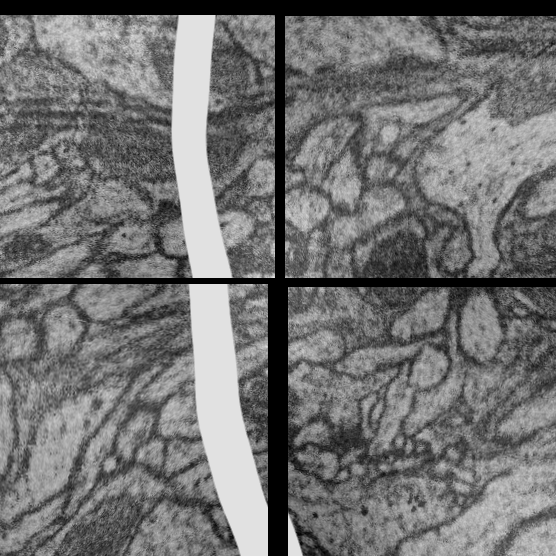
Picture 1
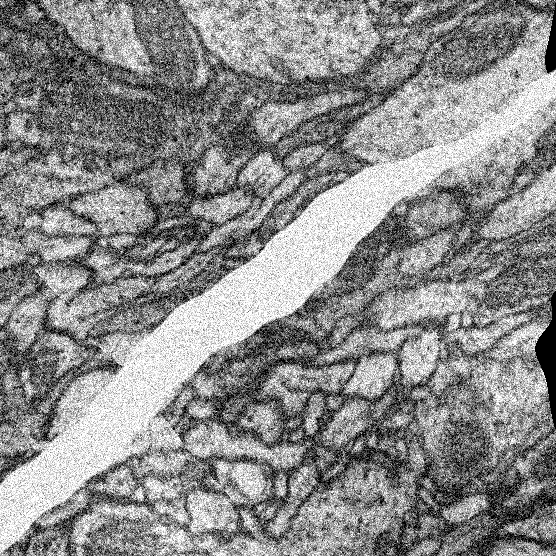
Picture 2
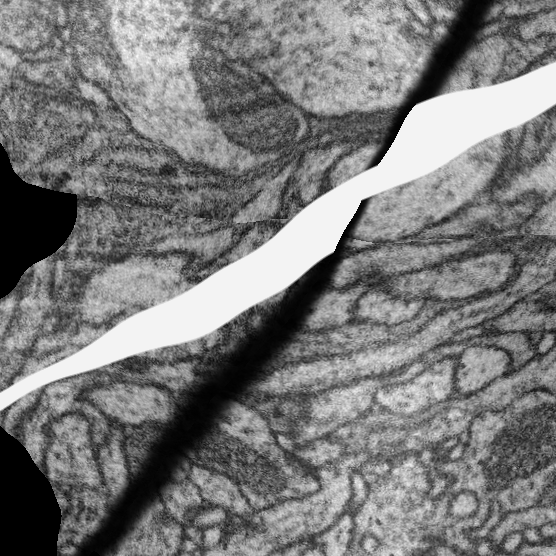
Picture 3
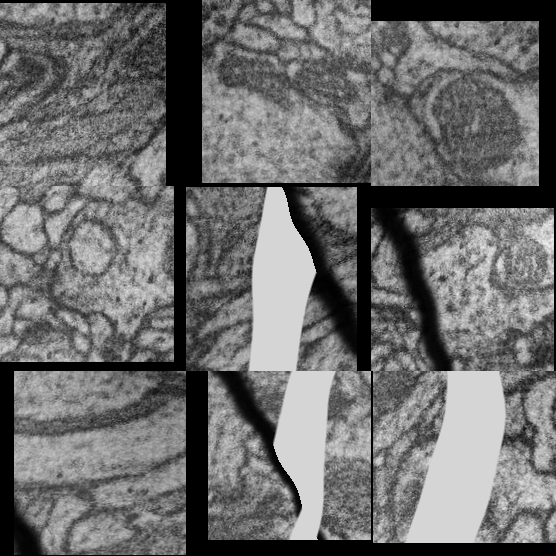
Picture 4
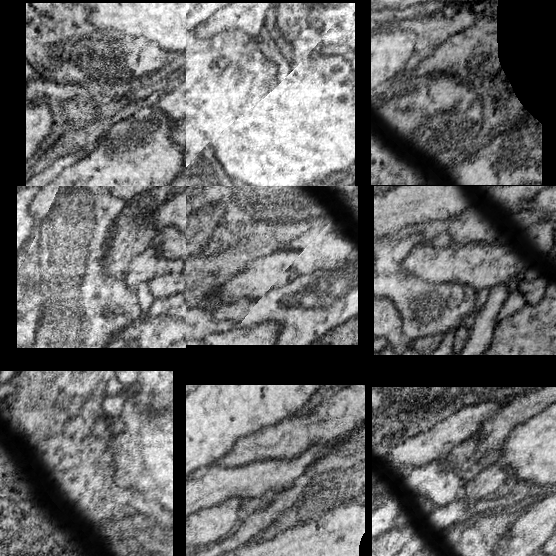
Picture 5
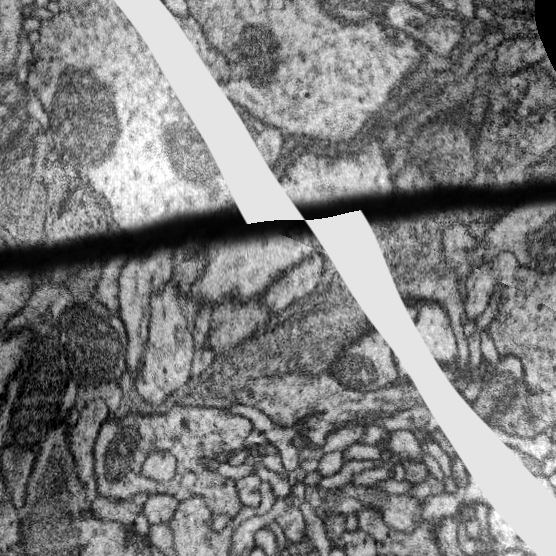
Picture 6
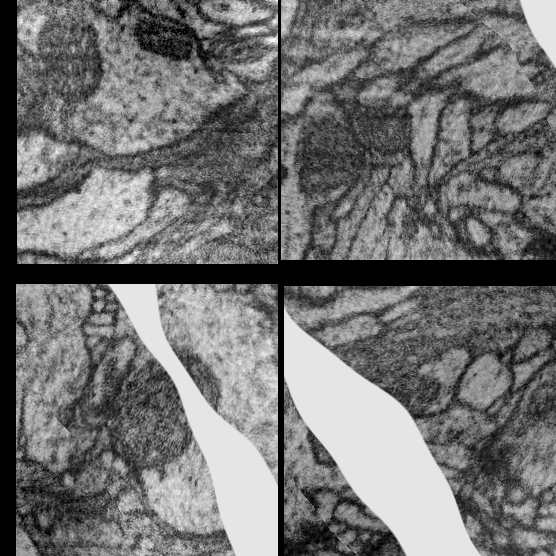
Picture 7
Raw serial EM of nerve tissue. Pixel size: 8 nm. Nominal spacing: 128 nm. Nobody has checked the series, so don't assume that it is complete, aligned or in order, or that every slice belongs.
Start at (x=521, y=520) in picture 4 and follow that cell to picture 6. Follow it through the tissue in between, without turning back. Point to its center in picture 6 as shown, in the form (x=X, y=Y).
(x=123, y=511)

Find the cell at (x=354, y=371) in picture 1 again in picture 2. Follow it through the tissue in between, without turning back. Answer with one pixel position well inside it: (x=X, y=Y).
(x=367, y=339)

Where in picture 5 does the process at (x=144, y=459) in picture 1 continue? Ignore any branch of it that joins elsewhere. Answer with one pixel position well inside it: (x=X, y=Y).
(x=175, y=306)

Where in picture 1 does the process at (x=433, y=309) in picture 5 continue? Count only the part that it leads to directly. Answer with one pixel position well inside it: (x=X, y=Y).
(x=322, y=462)

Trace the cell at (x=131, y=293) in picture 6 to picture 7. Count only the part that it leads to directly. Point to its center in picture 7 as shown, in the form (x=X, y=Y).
(x=424, y=113)

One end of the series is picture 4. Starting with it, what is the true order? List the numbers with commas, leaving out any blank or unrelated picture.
4, 7, 6, 3, 5, 2, 1

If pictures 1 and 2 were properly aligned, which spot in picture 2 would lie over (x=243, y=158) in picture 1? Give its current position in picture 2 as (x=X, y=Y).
(x=169, y=124)

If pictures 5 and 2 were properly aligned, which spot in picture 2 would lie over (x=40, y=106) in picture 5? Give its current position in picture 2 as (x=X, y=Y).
(x=379, y=26)

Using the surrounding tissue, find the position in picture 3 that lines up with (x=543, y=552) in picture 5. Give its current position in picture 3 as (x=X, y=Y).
(x=452, y=289)

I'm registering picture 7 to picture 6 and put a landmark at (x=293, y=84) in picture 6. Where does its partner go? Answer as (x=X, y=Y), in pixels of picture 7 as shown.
(x=95, y=88)

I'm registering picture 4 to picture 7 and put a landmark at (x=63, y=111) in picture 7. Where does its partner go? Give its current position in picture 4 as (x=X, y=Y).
(x=459, y=165)

